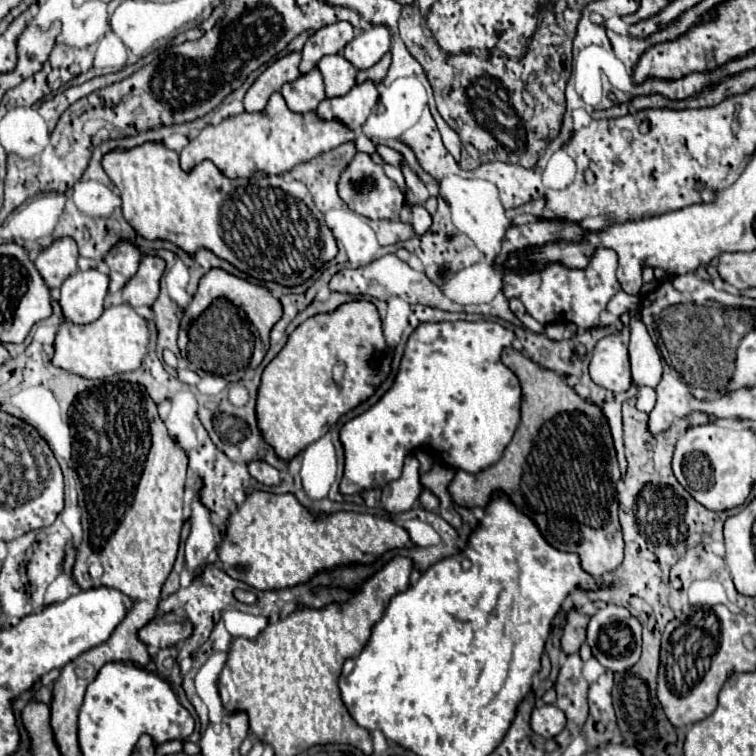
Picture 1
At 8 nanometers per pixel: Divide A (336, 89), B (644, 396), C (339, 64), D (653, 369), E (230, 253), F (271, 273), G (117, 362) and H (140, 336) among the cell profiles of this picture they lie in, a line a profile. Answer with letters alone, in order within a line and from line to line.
A C
B
D
E F
G H

